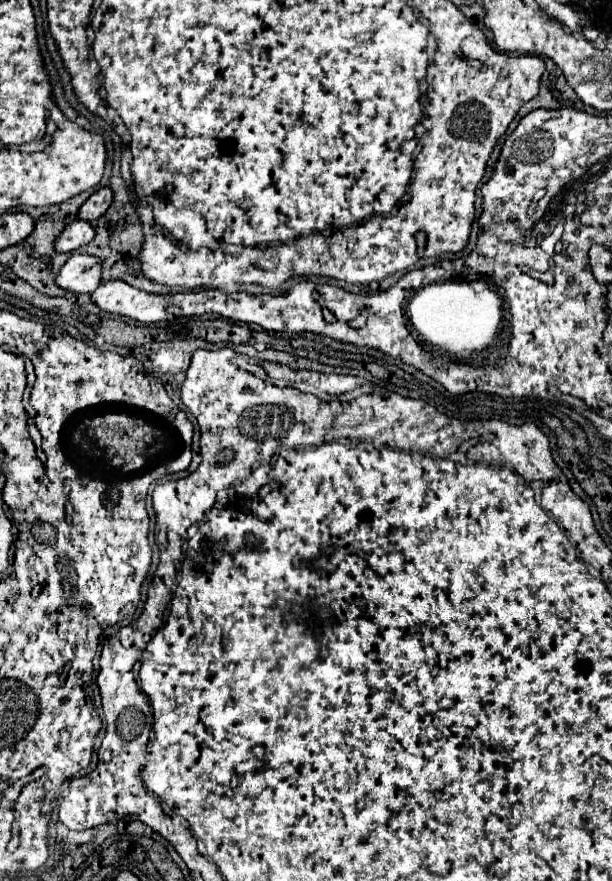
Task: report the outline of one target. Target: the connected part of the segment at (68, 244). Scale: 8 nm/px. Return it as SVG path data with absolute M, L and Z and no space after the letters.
M74 220L74 222L70 222L70 224L62 230L62 234L54 240L54 250L56 250L58 254L74 252L74 250L86 246L92 238L94 238L94 228L92 228L88 222Z

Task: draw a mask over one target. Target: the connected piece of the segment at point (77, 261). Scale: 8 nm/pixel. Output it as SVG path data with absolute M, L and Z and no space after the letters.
M72 254L68 262L60 268L56 276L56 286L74 292L74 294L88 294L100 284L100 264L94 256Z

